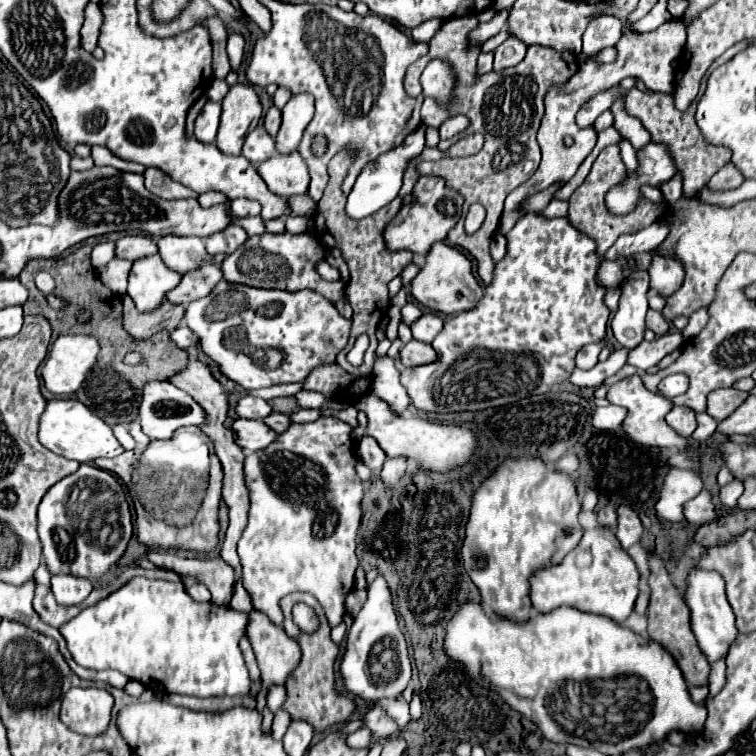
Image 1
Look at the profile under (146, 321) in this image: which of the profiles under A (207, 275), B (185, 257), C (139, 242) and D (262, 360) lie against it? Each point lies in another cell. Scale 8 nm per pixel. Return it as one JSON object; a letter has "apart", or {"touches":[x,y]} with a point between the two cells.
{"A":{"touches":[174,303]},"B":"apart","C":"apart","D":{"touches":[183,312]}}

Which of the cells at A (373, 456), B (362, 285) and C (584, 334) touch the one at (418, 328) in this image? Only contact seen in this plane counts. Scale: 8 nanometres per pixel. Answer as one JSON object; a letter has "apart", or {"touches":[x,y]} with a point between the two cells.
{"A":"apart","B":"apart","C":{"touches":[439,332]}}

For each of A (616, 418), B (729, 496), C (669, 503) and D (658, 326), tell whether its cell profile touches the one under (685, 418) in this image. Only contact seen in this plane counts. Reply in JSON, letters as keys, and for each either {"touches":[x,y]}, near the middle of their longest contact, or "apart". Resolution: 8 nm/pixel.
{"A":"apart","B":"apart","C":"apart","D":"apart"}

